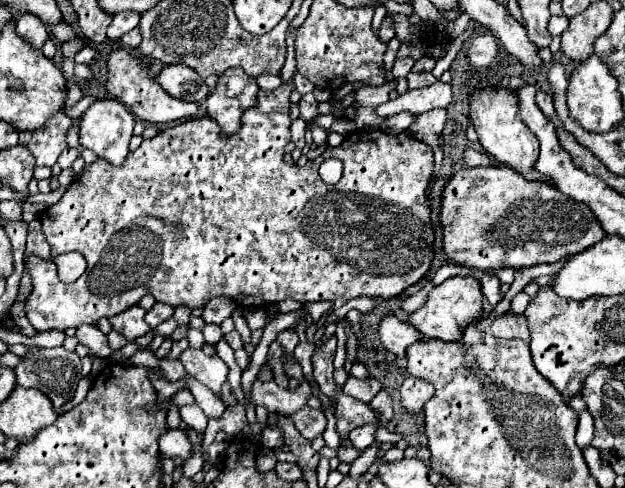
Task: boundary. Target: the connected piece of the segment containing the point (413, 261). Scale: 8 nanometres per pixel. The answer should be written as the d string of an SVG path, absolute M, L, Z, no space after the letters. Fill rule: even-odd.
M289 81L283 82L277 90L259 92L259 104L245 112L245 116L241 120L243 122L241 132L237 132L233 136L221 136L219 124L209 116L193 118L193 120L187 120L175 128L167 128L167 130L159 132L151 140L143 140L143 144L127 156L127 160L123 162L121 168L115 168L101 158L95 160L93 164L87 164L85 170L67 186L63 198L57 204L49 206L41 214L41 232L51 246L51 258L43 260L35 254L27 256L27 272L33 280L33 288L27 294L23 304L25 304L25 314L27 314L27 320L31 322L31 326L37 332L47 332L47 330L65 332L71 326L77 328L81 324L97 324L101 318L111 318L111 316L131 308L145 294L153 294L157 298L157 302L171 304L173 308L177 308L177 306L187 306L189 310L203 308L211 298L217 298L217 296L225 296L225 298L241 304L243 308L247 308L247 306L263 306L263 304L281 302L285 298L293 298L297 302L317 302L317 300L335 302L339 298L353 300L353 298L361 298L361 296L391 298L391 296L401 294L407 286L421 280L427 274L431 260L433 260L433 254L431 254L433 252L433 230L431 230L431 220L429 220L429 206L425 204L427 202L427 184L433 174L433 148L415 140L409 132L401 132L401 134L393 134L393 136L383 130L353 132L343 140L341 146L337 146L337 148L327 146L325 152L317 160L307 162L305 166L297 166L296 163L288 164L283 160L283 157L284 147L291 140L290 94L294 89L295 85ZM327 158L337 158L343 162L343 176L335 186L325 184L319 176L319 166ZM71 250L77 250L85 256L87 270L77 282L65 284L59 280L57 266L53 260L59 254L71 252Z

